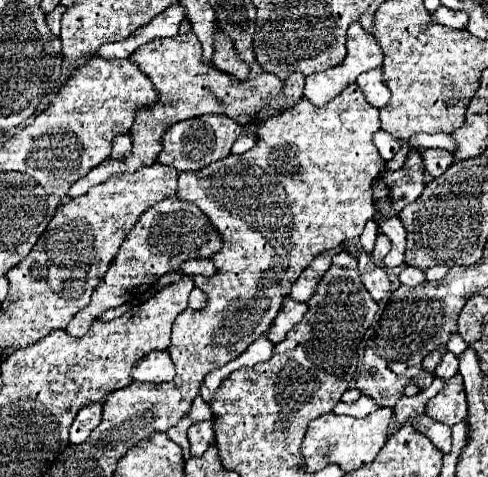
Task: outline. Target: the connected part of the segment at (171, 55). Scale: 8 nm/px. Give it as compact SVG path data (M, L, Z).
M183 20L179 34L175 38L159 38L143 44L131 54L131 60L151 78L155 90L159 92L159 100L147 110L139 112L135 118L133 128L129 130L129 136L133 140L133 150L127 160L105 160L105 164L99 164L93 168L87 176L83 176L79 182L75 182L69 190L71 198L83 196L89 192L91 186L97 186L105 182L109 176L119 172L135 172L141 166L151 166L157 160L157 154L161 152L161 136L163 130L175 122L195 118L201 114L225 114L233 118L237 124L253 124L253 122L265 122L269 118L275 118L283 114L285 110L293 108L299 98L303 96L303 82L305 76L301 72L289 74L285 80L279 76L273 76L269 72L259 74L257 78L249 78L245 82L237 82L235 78L227 76L225 72L219 72L217 68L203 64L203 50L199 48L199 40L195 40L195 34L191 32L191 24Z

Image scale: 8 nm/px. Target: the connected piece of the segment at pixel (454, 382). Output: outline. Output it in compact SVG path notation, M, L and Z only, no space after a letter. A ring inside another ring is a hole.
M455 374L451 380L447 380L445 388L431 400L431 404L427 404L425 414L447 426L453 426L461 418L465 418L467 416L467 398L463 392L463 376Z

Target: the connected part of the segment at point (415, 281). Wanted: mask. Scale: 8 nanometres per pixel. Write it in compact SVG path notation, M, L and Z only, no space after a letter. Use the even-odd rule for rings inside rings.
M405 266L399 272L399 282L405 284L405 286L419 286L423 280L425 280L425 276L423 276L423 270L419 270L419 268Z

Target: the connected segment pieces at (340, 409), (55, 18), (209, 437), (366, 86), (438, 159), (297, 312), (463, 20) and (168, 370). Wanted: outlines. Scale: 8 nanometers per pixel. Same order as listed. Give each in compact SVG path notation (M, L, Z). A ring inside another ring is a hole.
M361 396L357 402L351 402L351 404L345 404L345 402L339 402L333 412L335 414L349 414L349 416L355 416L355 418L363 418L367 416L369 412L375 412L377 406L375 406L375 400L369 398L369 396Z
M57 6L53 12L49 12L47 14L47 26L51 28L51 32L55 34L55 36L59 36L59 28L61 28L61 16L63 16L63 12L65 12L65 6Z
M213 418L193 424L189 428L189 444L191 444L191 454L193 456L201 456L209 446L215 444L215 432L213 432Z
M379 68L379 70L369 70L369 72L361 74L361 76L357 78L357 84L359 84L359 88L363 90L363 94L365 94L365 98L367 98L367 102L369 102L371 106L379 108L379 106L387 104L387 100L389 100L389 90L387 90L387 86L383 84L381 68Z
M435 148L435 150L423 150L421 156L425 160L425 170L433 178L441 176L443 170L447 170L451 166L451 152L447 152L447 150L439 150L439 148Z
M289 300L289 302L281 308L281 312L277 314L277 318L275 318L275 322L273 322L271 330L269 330L269 338L271 338L275 344L277 344L277 342L283 342L285 336L287 336L287 332L289 332L295 324L301 322L301 318L303 318L303 314L305 314L307 310L309 310L309 306L307 306L305 302Z
M439 6L431 18L437 20L437 24L445 24L451 28L466 28L469 17L465 12L457 12L457 10L449 10L445 6Z
M167 350L163 352L149 352L131 368L133 380L139 382L167 382L175 376L175 366Z

